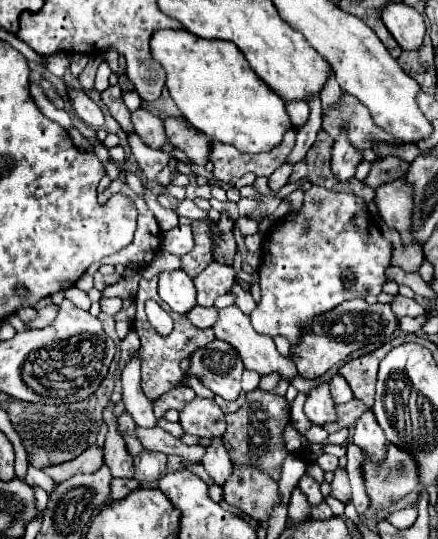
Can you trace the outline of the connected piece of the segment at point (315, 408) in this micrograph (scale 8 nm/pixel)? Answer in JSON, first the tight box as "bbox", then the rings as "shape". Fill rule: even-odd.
{"bbox":[305,384,337,426],"shape":[[[319,384],[305,402],[305,416],[311,420],[315,426],[325,426],[327,422],[337,420],[335,404],[329,394],[329,384]]]}

